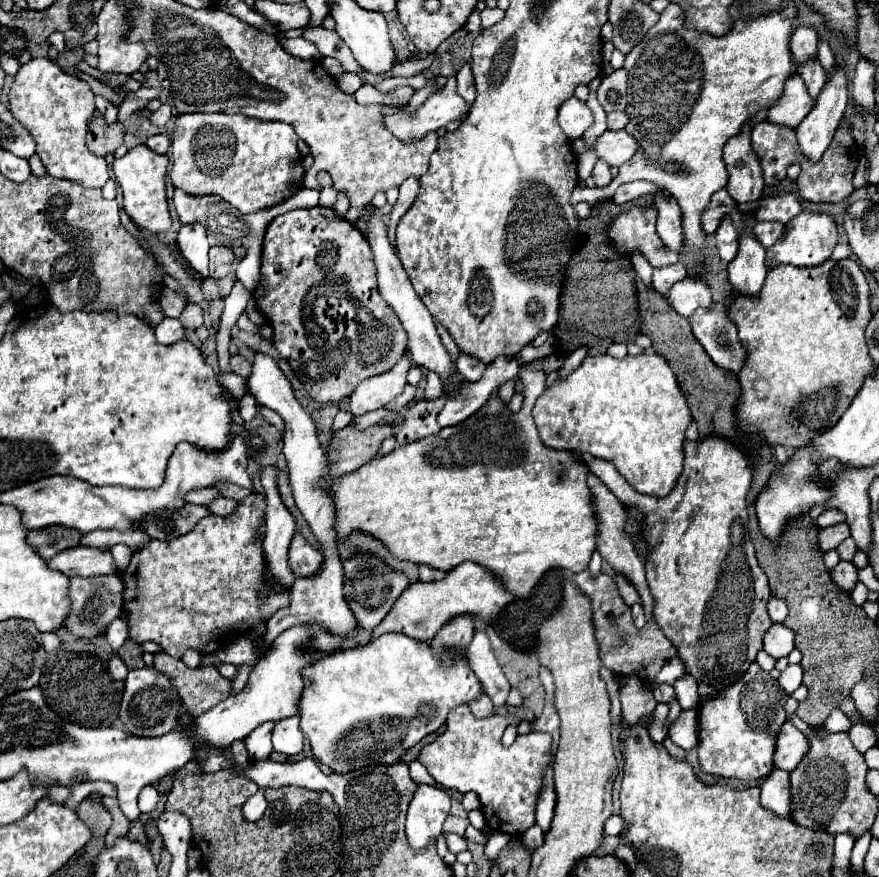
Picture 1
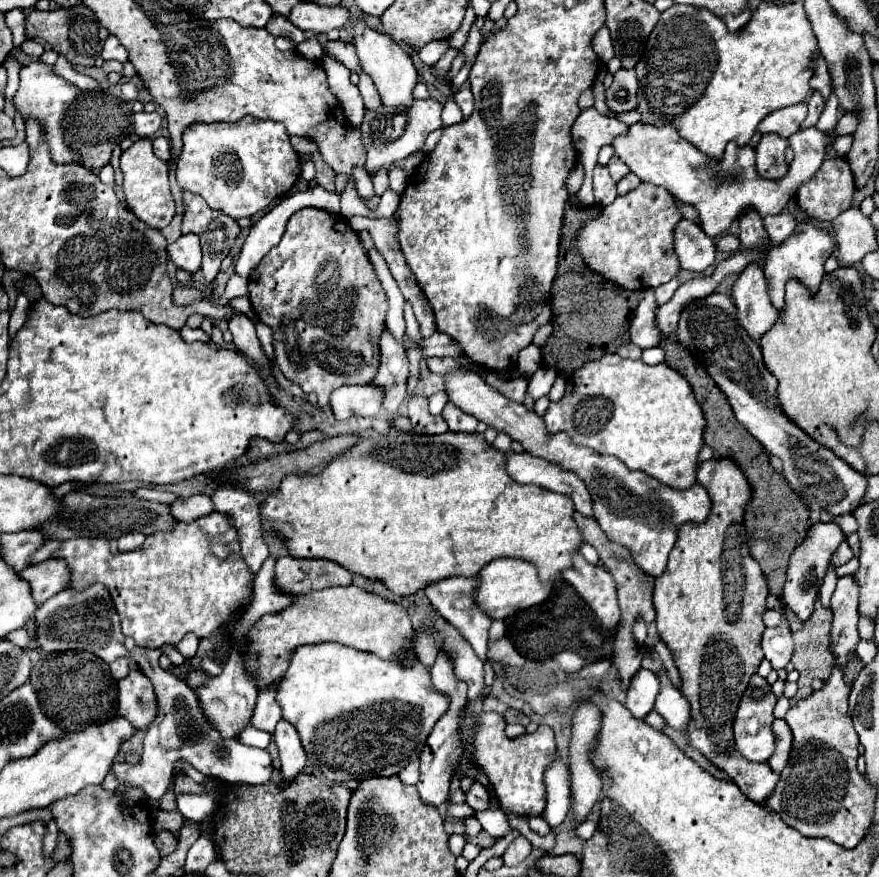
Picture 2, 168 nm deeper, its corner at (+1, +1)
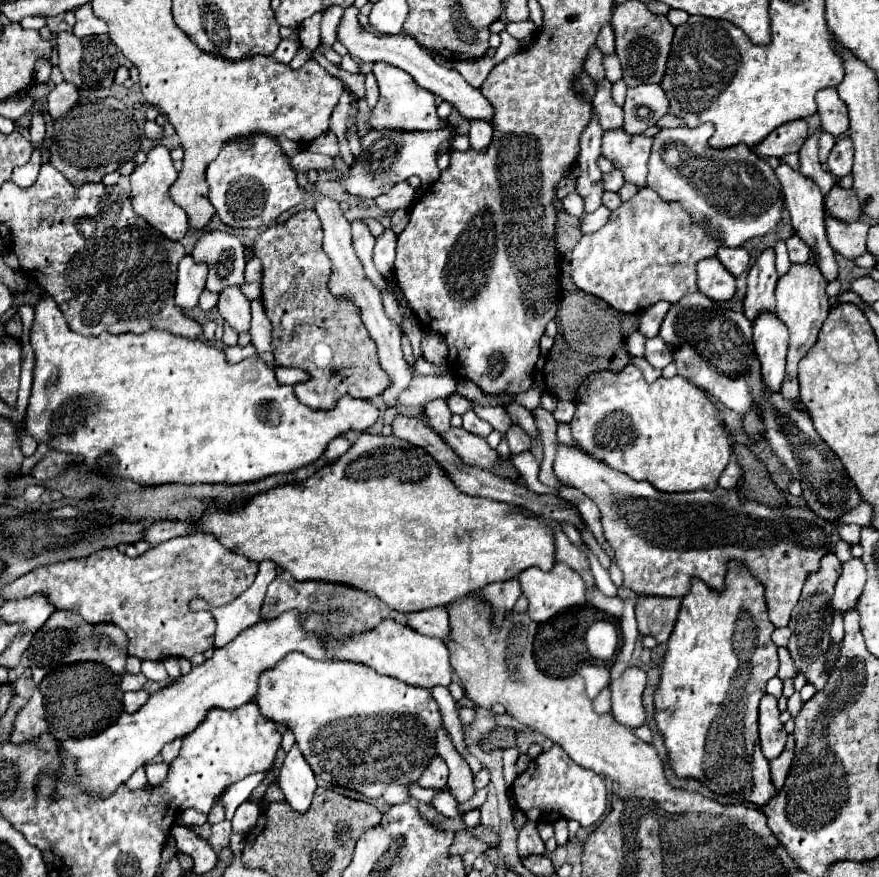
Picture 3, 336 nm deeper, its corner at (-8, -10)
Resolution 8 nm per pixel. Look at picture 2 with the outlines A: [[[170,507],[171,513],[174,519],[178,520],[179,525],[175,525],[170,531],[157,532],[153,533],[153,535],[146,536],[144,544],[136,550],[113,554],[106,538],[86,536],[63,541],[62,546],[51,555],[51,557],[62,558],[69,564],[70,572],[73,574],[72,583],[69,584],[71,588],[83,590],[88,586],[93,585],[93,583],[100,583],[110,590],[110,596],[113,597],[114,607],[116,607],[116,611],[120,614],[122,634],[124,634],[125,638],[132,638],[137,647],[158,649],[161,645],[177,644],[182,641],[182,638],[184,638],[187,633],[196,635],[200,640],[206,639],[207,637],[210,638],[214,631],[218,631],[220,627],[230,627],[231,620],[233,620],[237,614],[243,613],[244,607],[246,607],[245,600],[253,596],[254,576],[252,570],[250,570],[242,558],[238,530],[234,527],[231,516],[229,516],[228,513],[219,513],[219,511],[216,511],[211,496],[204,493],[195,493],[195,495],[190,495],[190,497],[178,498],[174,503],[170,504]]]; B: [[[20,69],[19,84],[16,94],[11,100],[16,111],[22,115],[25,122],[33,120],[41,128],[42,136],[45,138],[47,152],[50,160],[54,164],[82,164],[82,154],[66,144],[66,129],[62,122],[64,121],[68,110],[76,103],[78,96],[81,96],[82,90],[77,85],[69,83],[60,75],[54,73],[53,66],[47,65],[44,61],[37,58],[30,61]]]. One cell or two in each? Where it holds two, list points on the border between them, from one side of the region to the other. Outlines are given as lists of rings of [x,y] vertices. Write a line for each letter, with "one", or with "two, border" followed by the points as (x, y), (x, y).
A: two, border (215, 510), (190, 522), (179, 522)
B: one

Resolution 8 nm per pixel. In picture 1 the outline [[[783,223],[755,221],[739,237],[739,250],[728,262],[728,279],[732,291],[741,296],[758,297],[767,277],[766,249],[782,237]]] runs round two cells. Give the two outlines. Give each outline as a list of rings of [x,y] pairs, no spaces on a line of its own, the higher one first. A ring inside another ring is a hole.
[[[755,221],[753,222],[753,233],[755,239],[763,246],[763,248],[770,248],[782,237],[785,233],[786,227],[783,223],[769,222],[769,221]]]
[[[749,223],[739,237],[739,250],[728,262],[728,279],[732,291],[741,296],[758,297],[767,277],[766,248],[755,239]]]

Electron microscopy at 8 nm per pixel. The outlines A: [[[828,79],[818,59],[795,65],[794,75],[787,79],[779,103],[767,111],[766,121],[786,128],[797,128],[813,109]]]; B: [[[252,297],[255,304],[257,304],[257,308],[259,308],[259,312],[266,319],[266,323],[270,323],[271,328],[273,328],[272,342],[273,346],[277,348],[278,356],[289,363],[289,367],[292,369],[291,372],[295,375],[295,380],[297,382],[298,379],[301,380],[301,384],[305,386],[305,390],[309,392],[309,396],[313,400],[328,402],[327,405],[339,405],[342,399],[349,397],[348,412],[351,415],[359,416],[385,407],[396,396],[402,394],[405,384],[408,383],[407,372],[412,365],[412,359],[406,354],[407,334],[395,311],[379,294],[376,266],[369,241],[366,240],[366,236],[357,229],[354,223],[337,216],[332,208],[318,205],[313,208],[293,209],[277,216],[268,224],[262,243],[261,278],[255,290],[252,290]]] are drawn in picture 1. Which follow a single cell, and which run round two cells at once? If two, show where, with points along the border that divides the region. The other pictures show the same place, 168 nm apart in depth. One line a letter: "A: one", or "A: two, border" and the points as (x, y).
A: two, border (795, 71), (804, 83), (813, 103)
B: two, border (405, 354), (388, 370), (367, 377), (347, 396)

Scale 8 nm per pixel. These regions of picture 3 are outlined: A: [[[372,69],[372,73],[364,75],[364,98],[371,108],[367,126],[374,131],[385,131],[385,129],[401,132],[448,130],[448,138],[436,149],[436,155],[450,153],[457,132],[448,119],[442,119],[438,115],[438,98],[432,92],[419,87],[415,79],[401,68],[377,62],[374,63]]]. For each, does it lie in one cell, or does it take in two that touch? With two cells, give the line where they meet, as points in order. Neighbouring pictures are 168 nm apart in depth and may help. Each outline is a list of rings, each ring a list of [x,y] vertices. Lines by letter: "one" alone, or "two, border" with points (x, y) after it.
A: two, border (372, 72), (379, 90), (378, 98), (372, 109)

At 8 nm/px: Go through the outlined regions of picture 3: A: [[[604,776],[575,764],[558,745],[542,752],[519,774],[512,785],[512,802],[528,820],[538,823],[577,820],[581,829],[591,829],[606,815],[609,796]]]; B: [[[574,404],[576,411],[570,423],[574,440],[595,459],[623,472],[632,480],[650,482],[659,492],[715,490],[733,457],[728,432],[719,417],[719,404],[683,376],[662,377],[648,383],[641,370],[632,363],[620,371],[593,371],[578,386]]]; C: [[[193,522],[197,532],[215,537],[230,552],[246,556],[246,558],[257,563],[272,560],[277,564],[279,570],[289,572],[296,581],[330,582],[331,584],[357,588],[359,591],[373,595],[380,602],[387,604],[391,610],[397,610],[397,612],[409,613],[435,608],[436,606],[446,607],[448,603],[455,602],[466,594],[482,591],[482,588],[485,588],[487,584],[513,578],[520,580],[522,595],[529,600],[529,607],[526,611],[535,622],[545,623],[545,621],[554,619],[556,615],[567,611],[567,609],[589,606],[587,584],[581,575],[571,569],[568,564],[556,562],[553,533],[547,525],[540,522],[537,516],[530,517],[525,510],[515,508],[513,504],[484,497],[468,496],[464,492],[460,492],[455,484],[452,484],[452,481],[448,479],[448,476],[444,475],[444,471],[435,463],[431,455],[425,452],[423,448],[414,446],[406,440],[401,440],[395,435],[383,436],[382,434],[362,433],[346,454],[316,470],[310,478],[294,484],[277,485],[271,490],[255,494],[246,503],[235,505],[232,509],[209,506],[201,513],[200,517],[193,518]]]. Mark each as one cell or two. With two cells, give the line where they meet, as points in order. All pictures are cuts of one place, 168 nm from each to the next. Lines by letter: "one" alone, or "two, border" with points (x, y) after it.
A: one
B: one
C: two, border (556, 563), (547, 570), (536, 566), (528, 567), (515, 577)

